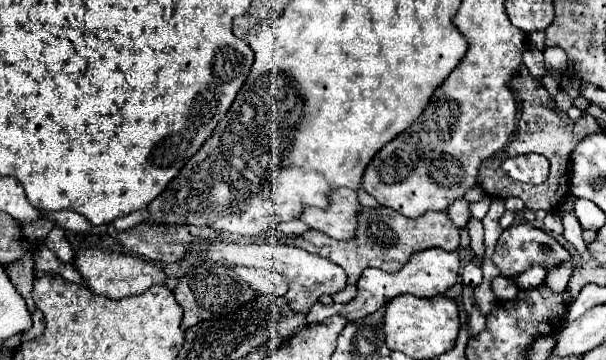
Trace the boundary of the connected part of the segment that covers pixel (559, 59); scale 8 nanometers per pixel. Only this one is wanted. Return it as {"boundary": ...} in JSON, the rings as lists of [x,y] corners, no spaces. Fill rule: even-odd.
{"boundary":[[[546,47],[544,49],[544,61],[546,61],[548,69],[554,69],[554,71],[566,71],[568,69],[566,53],[560,47]]]}

